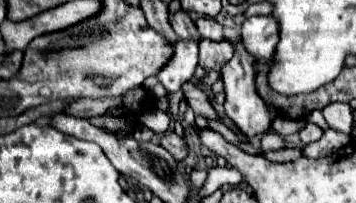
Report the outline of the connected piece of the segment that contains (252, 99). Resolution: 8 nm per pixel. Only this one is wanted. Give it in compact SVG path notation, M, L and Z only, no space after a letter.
M238 44L234 48L234 58L226 64L226 68L222 68L222 80L224 80L224 94L226 94L226 102L224 102L224 110L226 110L226 116L238 126L238 130L246 136L246 138L254 138L256 134L260 132L266 132L270 128L270 114L266 110L266 104L264 100L258 96L256 92L256 84L254 84L254 78L256 78L256 68L254 68L254 58L248 56L248 52L244 50L242 44Z

